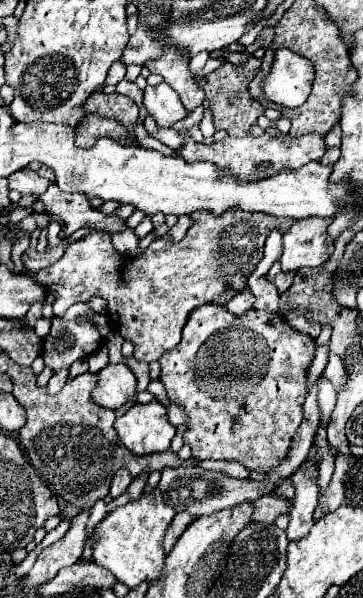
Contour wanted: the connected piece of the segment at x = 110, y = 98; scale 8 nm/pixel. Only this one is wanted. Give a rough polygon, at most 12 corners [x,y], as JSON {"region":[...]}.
{"region":[[95,91],[83,105],[133,135],[139,107],[121,93]]}

